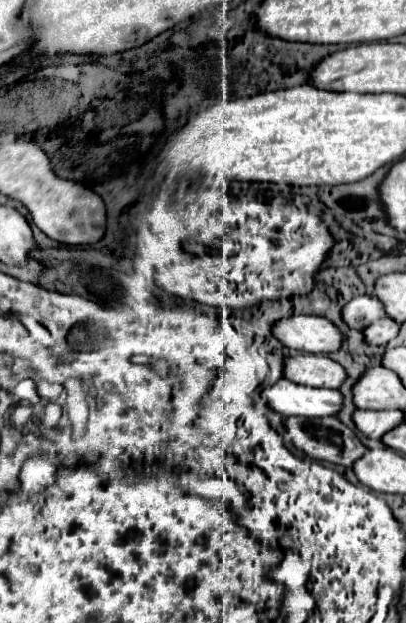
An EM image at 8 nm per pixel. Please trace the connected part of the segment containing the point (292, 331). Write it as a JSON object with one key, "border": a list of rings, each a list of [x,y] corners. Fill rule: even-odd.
{"border":[[[293,315],[277,321],[273,325],[273,337],[287,349],[317,355],[339,351],[345,341],[329,319],[315,315]]]}

